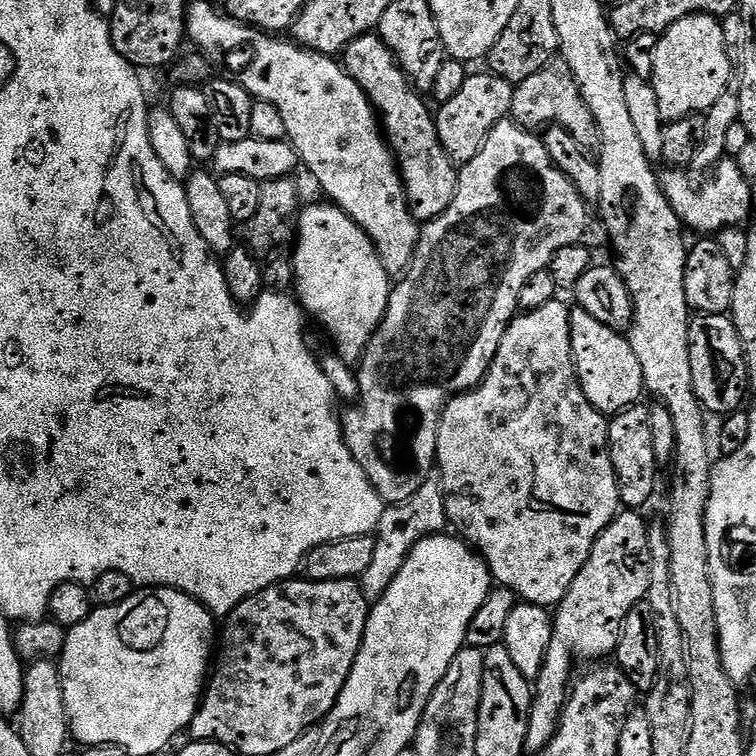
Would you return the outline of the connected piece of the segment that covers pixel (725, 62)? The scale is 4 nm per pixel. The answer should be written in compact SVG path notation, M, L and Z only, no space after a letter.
M687 16L674 22L674 26L666 29L657 39L650 83L658 94L658 110L662 110L665 122L707 113L708 108L714 106L714 102L718 102L729 84L733 83L732 60L728 57L728 44L724 41L724 28L720 24L723 23L715 16Z

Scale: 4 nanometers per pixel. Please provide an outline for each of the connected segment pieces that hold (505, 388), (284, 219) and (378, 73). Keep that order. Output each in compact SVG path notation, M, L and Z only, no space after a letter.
M557 298L546 302L546 306L538 306L538 310L520 312L513 316L512 321L508 324L506 334L502 334L498 354L492 365L489 366L484 381L473 388L470 393L471 399L480 400L483 396L488 396L488 401L481 408L476 404L470 405L469 408L463 408L459 404L461 401L456 398L448 401L443 414L440 415L435 462L435 467L440 469L441 474L447 523L452 528L456 527L455 531L479 553L484 563L488 565L488 571L491 572L493 581L499 587L510 589L525 604L537 604L547 610L555 609L556 605L562 602L562 598L566 598L566 590L570 590L570 582L574 582L574 578L578 578L578 570L582 570L582 566L586 566L586 558L590 558L590 550L594 546L594 542L602 534L602 530L606 530L606 526L612 524L616 513L622 508L614 466L610 462L610 454L608 453L609 417L592 405L578 382L572 357L572 343L570 342L572 313L569 305L564 305L562 300Z
M287 176L263 181L260 185L262 198L258 202L258 210L255 211L254 218L250 218L243 225L243 243L260 264L260 269L264 271L265 285L272 290L287 289L294 280L292 257L298 227L297 216L302 207L300 188L294 181L295 179Z
M369 34L354 38L354 42L350 42L350 46L344 48L342 67L350 74L350 78L354 78L358 82L358 86L362 86L362 90L368 95L368 101L376 109L376 115L382 125L388 146L392 150L392 155L396 157L396 167L400 169L400 181L404 183L404 194L408 199L408 208L412 212L413 218L418 222L439 220L443 212L450 206L450 202L454 202L458 168L446 154L446 150L438 138L436 117L433 109L428 109L429 101L413 88L411 80L400 69L395 54L385 46L379 35Z

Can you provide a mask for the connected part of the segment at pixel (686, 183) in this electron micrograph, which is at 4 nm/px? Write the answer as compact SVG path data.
M735 159L721 160L710 174L705 175L708 176L705 180L691 180L687 176L689 173L684 170L668 170L665 173L660 176L660 187L685 229L693 228L700 232L696 234L715 234L725 227L743 225L749 219L753 185L742 174L742 170L738 170Z

